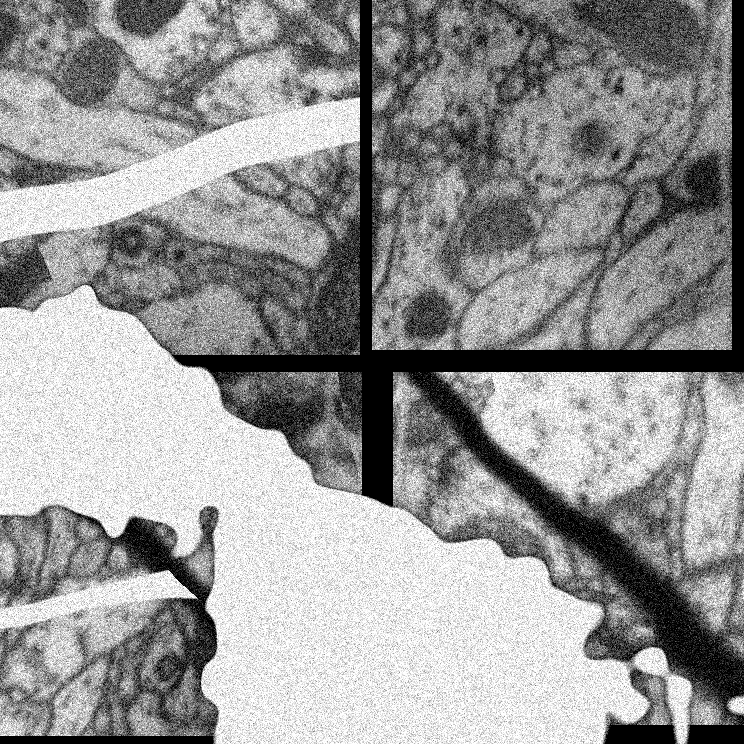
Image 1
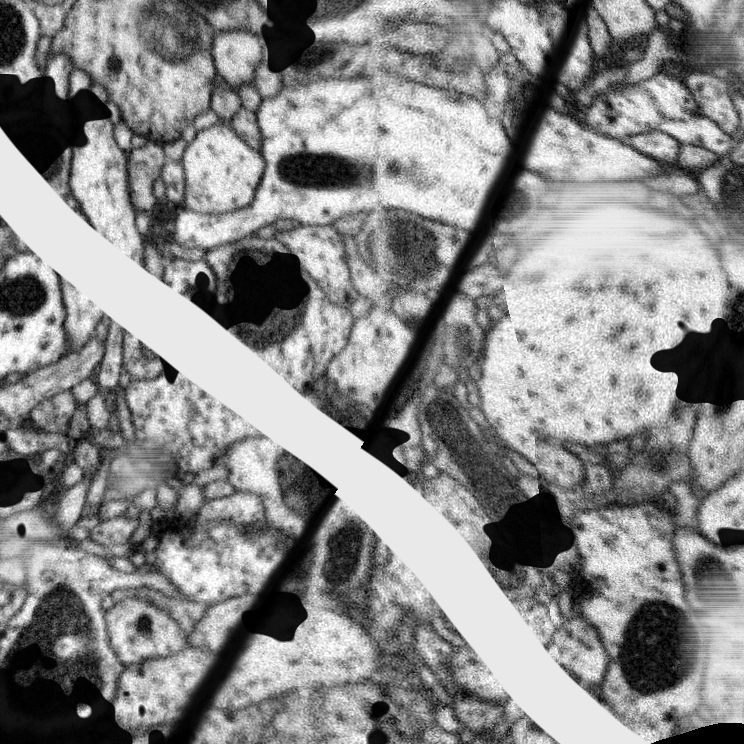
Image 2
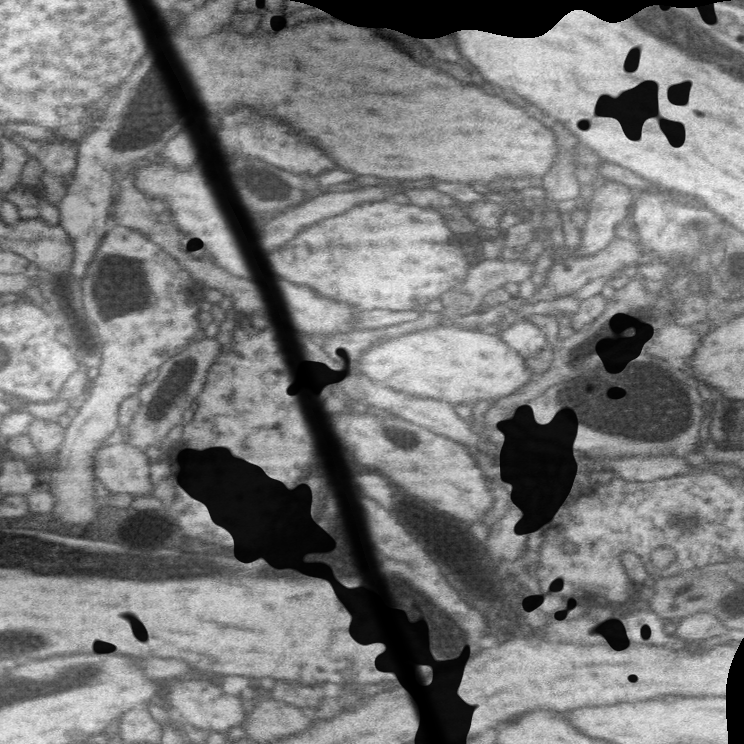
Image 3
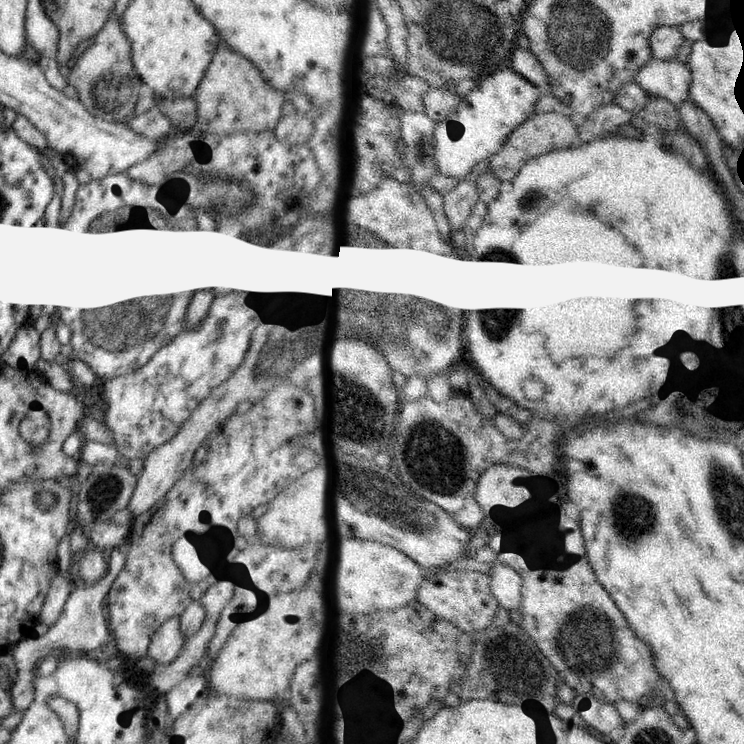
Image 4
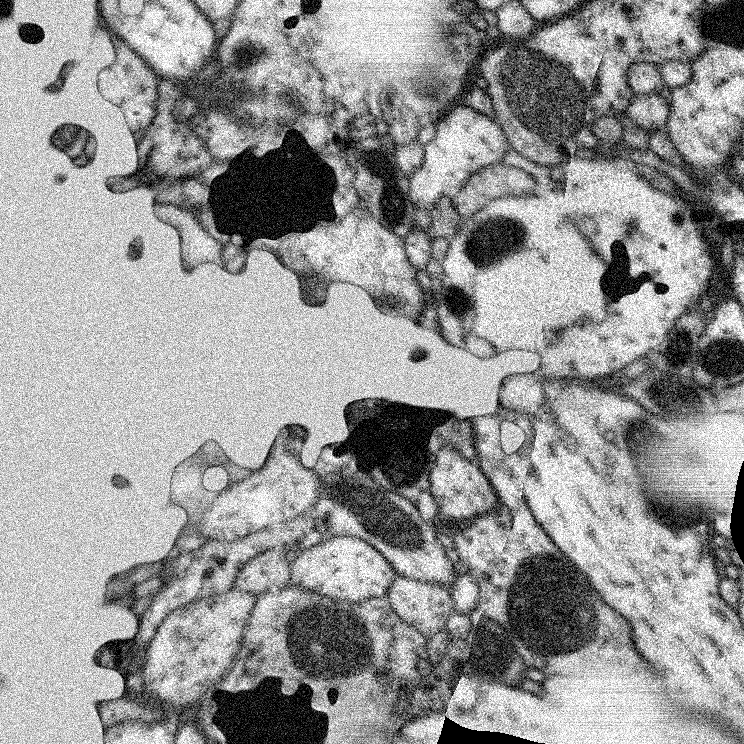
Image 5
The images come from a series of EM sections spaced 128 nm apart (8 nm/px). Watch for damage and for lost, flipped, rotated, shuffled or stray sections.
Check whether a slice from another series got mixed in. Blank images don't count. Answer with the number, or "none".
3

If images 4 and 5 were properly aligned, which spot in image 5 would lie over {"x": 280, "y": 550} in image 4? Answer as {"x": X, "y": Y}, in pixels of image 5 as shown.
{"x": 205, "y": 552}

